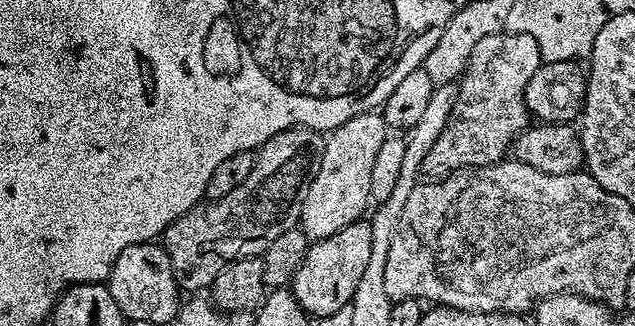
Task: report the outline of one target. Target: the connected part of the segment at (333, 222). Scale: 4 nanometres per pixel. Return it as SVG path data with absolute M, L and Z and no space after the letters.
M381 112L361 113L348 123L329 130L322 143L322 158L318 164L316 175L306 188L302 200L300 228L302 234L311 242L328 239L344 227L363 220L366 208L372 205L370 196L370 180L372 179L372 162L376 159L376 151L380 143L388 136L388 126Z

